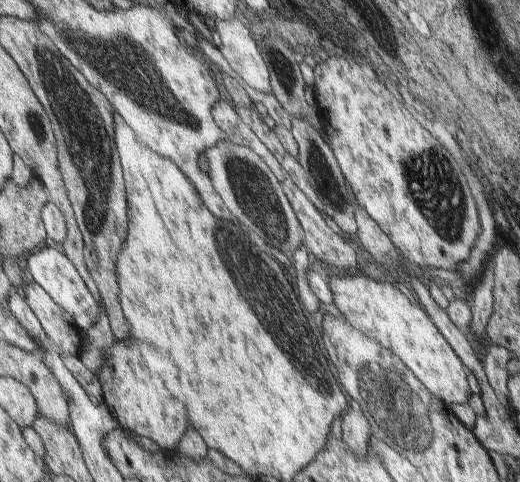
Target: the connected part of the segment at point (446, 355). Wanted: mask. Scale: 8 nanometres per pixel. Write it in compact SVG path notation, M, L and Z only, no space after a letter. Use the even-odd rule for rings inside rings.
M325 274L328 279L328 286L332 292L333 303L340 310L342 316L346 318L354 328L360 330L366 336L374 338L382 344L382 346L392 352L412 370L412 374L424 384L430 391L432 396L442 400L446 406L451 407L455 404L468 403L468 396L470 396L470 384L466 378L466 370L464 370L464 363L459 355L456 354L451 343L444 340L444 336L440 334L440 329L436 328L430 318L428 318L427 311L422 306L416 306L414 300L410 302L404 292L398 287L390 283L390 281L374 282L369 276L360 274L348 274L346 276L337 276L335 274Z

